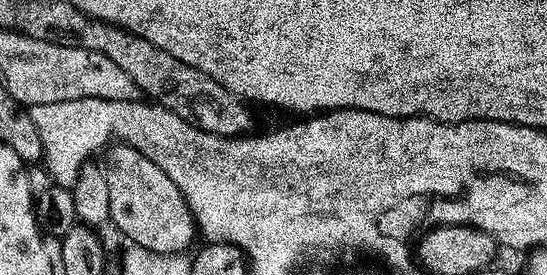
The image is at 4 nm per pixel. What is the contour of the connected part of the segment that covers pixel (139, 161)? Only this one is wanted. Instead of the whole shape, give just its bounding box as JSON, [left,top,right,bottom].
[107,145,198,255]

